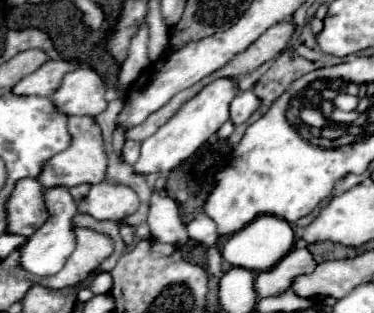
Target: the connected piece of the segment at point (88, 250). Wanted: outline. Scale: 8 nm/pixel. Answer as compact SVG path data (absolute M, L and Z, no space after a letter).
M77 228L75 230L77 248L67 258L65 266L49 278L35 278L37 284L51 288L51 290L63 290L77 286L83 282L93 270L99 268L99 264L111 256L113 252L113 240L107 234L89 230L89 228Z

